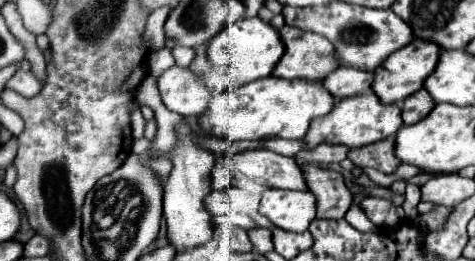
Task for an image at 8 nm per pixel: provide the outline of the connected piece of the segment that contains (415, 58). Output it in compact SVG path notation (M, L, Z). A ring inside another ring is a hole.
M413 39L407 47L389 55L387 61L383 65L379 65L379 69L375 69L373 91L377 93L381 103L401 105L409 95L419 91L423 87L425 79L435 71L437 63L439 63L439 53L441 53L439 45L435 45L431 41L425 41L425 39Z

